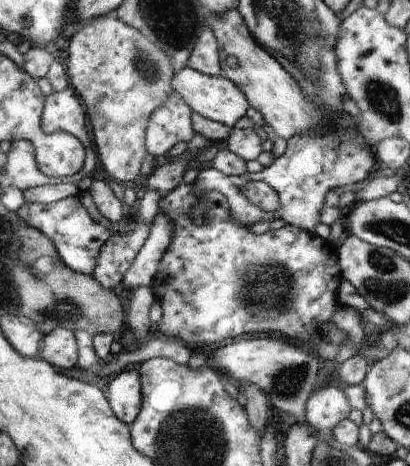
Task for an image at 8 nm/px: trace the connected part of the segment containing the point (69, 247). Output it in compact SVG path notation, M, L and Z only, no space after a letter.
M69 196L52 204L24 203L19 207L17 214L28 226L42 231L49 237L67 267L77 273L93 276L99 250L111 233L101 226L101 223L91 218L87 209L81 204L79 196Z

